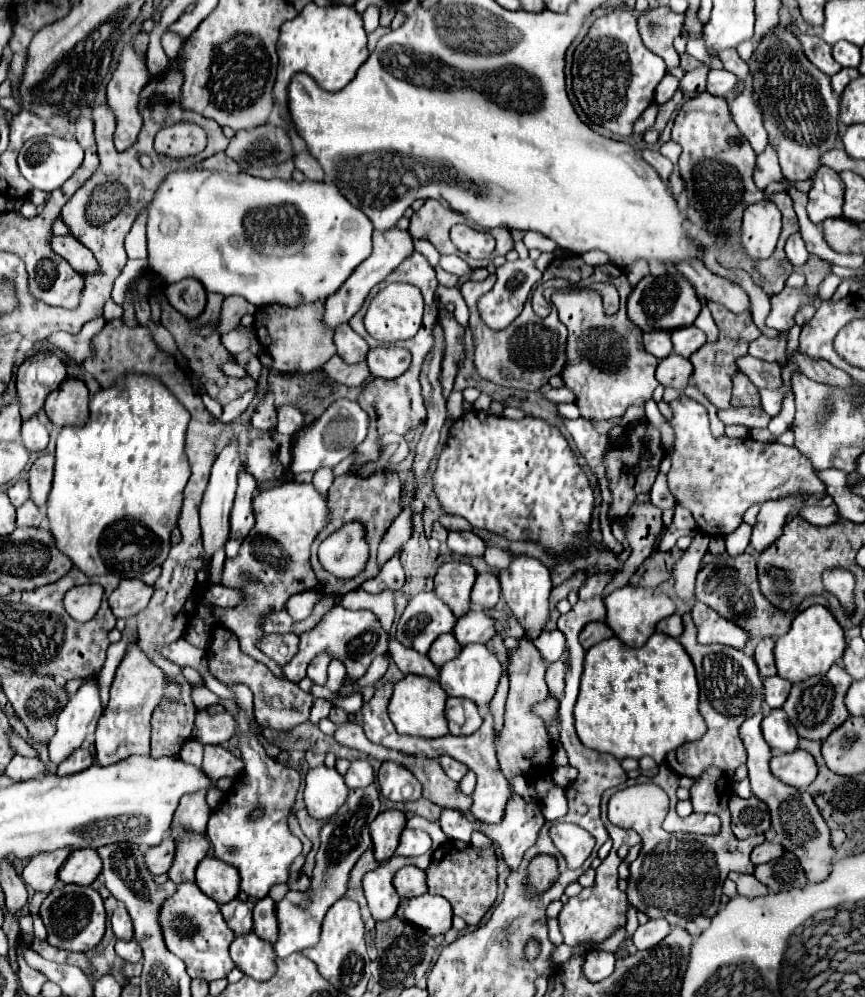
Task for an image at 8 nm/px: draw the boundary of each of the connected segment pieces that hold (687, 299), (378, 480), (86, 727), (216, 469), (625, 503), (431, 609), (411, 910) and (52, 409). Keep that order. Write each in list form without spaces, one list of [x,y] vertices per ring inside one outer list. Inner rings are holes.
[[[669,272],[659,278],[655,276],[645,276],[631,292],[627,300],[627,312],[629,318],[643,330],[643,332],[653,332],[653,330],[675,330],[683,326],[691,326],[695,318],[699,316],[701,302],[697,298],[697,292],[693,284],[689,284],[679,272]]]
[[[381,470],[381,472],[377,472],[369,478],[351,476],[351,474],[343,474],[343,476],[335,478],[333,486],[329,488],[329,498],[327,498],[329,508],[331,508],[331,522],[323,532],[327,534],[327,532],[333,532],[333,530],[339,530],[347,522],[357,520],[365,528],[365,538],[369,538],[369,546],[377,548],[379,536],[389,528],[393,518],[401,512],[401,508],[399,508],[401,486],[403,484],[393,470],[387,470],[387,472]]]
[[[89,678],[83,682],[83,686],[77,690],[75,696],[69,698],[67,706],[59,712],[57,720],[57,734],[49,742],[49,758],[53,764],[59,764],[65,760],[73,750],[83,746],[87,736],[95,734],[98,720],[102,714],[101,696],[99,696],[99,684],[97,678]]]
[[[231,442],[229,446],[225,446],[221,450],[221,454],[217,456],[213,468],[211,468],[211,478],[209,478],[209,486],[203,494],[203,502],[199,506],[199,514],[201,514],[201,530],[203,530],[203,564],[209,566],[215,550],[221,550],[227,544],[227,538],[231,536],[229,532],[229,514],[231,514],[231,506],[235,500],[235,490],[237,490],[237,474],[241,470],[241,458],[237,452],[237,444]]]
[[[639,424],[635,430],[627,434],[627,440],[621,448],[615,448],[613,444],[607,446],[605,454],[605,474],[609,480],[609,490],[611,490],[611,504],[609,504],[609,522],[621,520],[625,526],[627,520],[627,510],[631,510],[631,502],[639,494],[649,494],[655,476],[659,472],[659,464],[665,454],[661,454],[661,432],[657,428],[649,428],[649,424]]]
[[[421,592],[401,614],[397,624],[397,640],[403,646],[415,648],[419,654],[427,654],[435,638],[439,634],[451,632],[455,622],[455,614],[437,598],[435,592]]]
[[[423,894],[417,898],[401,900],[397,916],[435,936],[445,934],[451,928],[453,910],[447,900],[433,894]]]
[[[67,378],[45,400],[45,414],[55,426],[83,426],[89,418],[89,392],[81,380]]]

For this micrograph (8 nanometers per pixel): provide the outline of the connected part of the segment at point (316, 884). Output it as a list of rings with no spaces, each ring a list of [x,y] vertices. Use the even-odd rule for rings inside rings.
[[[371,784],[367,788],[353,788],[347,796],[347,814],[345,816],[333,816],[331,822],[327,822],[321,828],[321,846],[315,856],[315,868],[311,876],[311,884],[305,892],[289,890],[281,902],[277,902],[279,908],[279,938],[273,944],[275,954],[279,958],[287,958],[293,952],[301,952],[309,946],[315,946],[321,932],[321,920],[329,906],[345,896],[347,882],[353,866],[361,858],[365,850],[371,848],[369,838],[369,824],[379,814],[379,792],[377,786]]]

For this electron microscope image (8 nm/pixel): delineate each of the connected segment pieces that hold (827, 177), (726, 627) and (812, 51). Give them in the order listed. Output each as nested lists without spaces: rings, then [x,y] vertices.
[[[827,166],[817,170],[813,188],[809,190],[807,214],[813,224],[821,224],[825,218],[839,218],[843,206],[843,182],[839,174]]]
[[[701,602],[693,606],[691,616],[697,626],[697,640],[701,644],[725,644],[737,650],[745,650],[745,644],[751,638],[747,630],[735,626],[735,622],[719,616],[715,610],[711,610]]]
[[[795,32],[795,36],[799,38],[799,42],[803,46],[803,54],[807,56],[807,60],[813,62],[813,66],[817,66],[823,74],[833,76],[833,74],[837,74],[841,70],[841,66],[831,56],[831,46],[825,44],[821,38],[805,36],[801,32]]]

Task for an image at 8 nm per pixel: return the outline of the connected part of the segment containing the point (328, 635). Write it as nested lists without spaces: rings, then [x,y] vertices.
[[[333,606],[333,610],[329,610],[325,614],[325,618],[309,632],[301,634],[301,642],[299,642],[299,652],[297,656],[287,662],[285,666],[281,666],[283,676],[291,682],[299,682],[305,678],[305,670],[309,666],[309,662],[315,658],[315,654],[327,652],[333,658],[341,660],[347,668],[347,676],[351,680],[359,680],[369,664],[373,662],[375,656],[383,656],[387,654],[387,632],[383,630],[381,622],[377,620],[377,616],[369,610],[345,610],[343,606]]]

